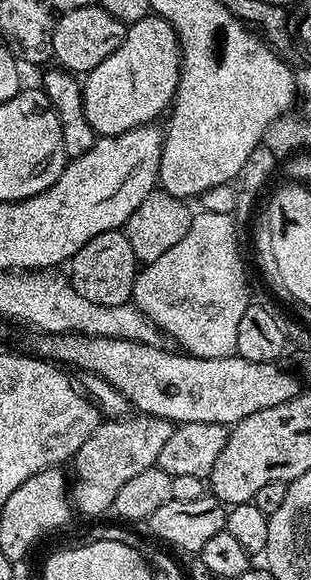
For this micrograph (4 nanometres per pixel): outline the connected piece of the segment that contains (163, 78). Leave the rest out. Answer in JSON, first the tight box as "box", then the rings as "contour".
{"box":[82,16,182,136],"contour":[[[151,16],[129,26],[120,48],[116,48],[108,60],[100,60],[100,64],[96,64],[96,68],[92,68],[82,82],[84,116],[88,116],[88,124],[92,124],[95,135],[116,136],[137,126],[153,123],[158,120],[154,118],[161,114],[163,117],[173,103],[181,67],[182,53],[178,47],[178,37],[168,20]]]}

